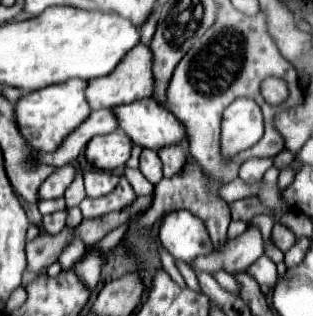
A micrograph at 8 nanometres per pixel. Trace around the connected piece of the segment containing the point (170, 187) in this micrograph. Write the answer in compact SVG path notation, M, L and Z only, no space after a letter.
M187 158L187 166L183 168L183 174L175 174L175 178L163 178L155 186L155 202L153 202L153 206L129 226L129 232L139 232L141 228L149 228L159 216L163 216L169 210L187 208L205 222L205 226L207 226L207 230L211 234L213 246L219 248L219 246L223 246L227 242L227 226L231 222L229 204L219 198L219 188L221 186L223 186L223 182L215 182L213 178L203 178L203 170L199 170L199 166L195 166L195 160Z

